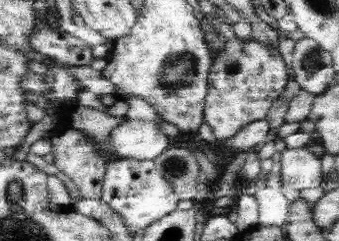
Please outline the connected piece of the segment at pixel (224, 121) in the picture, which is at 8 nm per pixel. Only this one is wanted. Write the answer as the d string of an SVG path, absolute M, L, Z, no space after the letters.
M203 18L201 27L205 29L207 45L214 56L203 117L211 126L218 143L222 144L237 136L242 126L266 118L271 105L287 84L287 68L279 50L261 46L252 37L239 41L227 21Z

